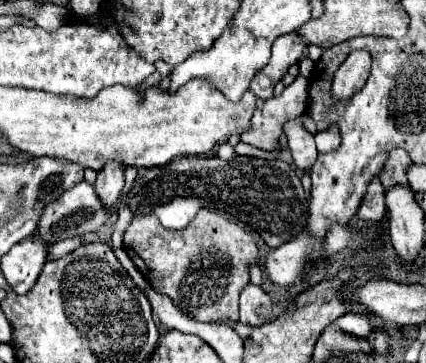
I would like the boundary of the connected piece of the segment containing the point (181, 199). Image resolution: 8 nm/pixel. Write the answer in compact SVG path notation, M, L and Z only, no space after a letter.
M181 157L165 167L145 169L143 179L135 179L127 203L137 215L153 211L167 229L183 229L201 207L219 209L249 225L271 249L303 233L309 215L307 193L291 165L281 159L267 161L255 157L235 157L231 161Z

